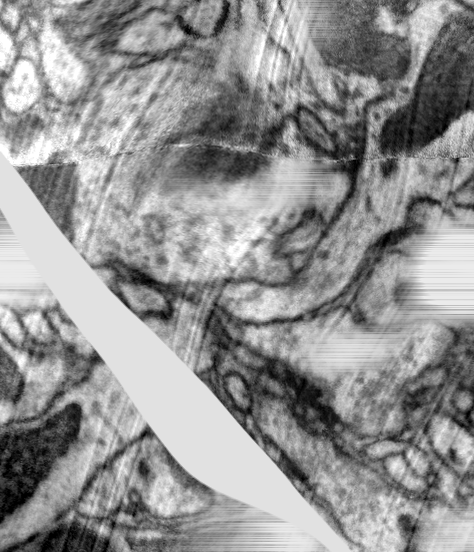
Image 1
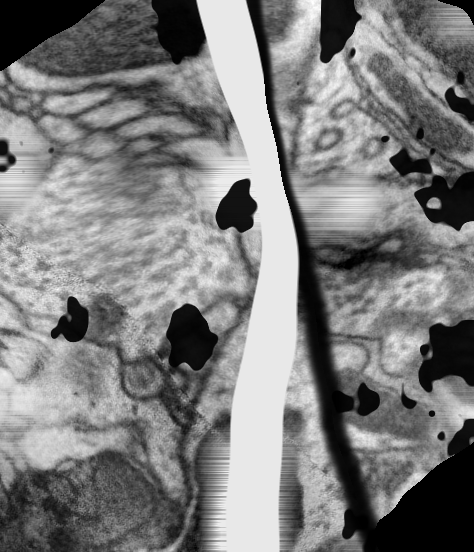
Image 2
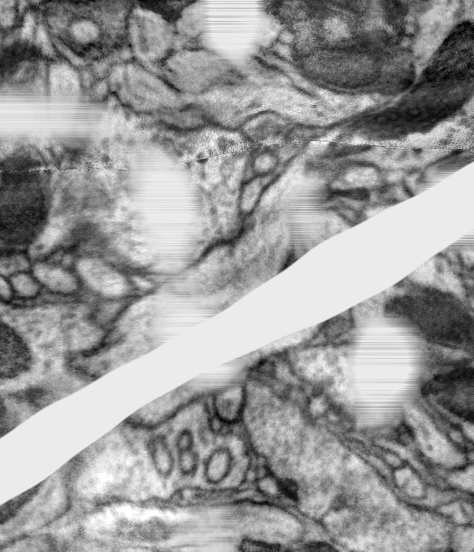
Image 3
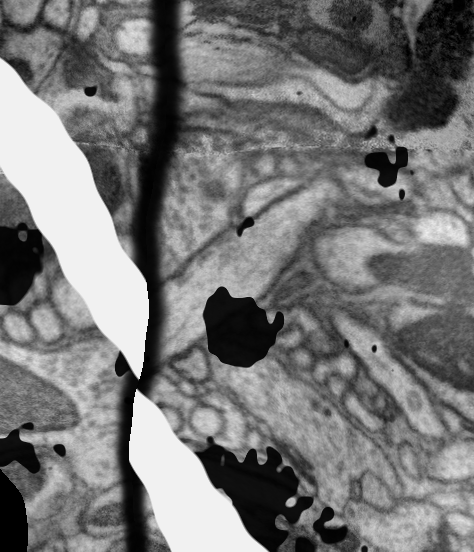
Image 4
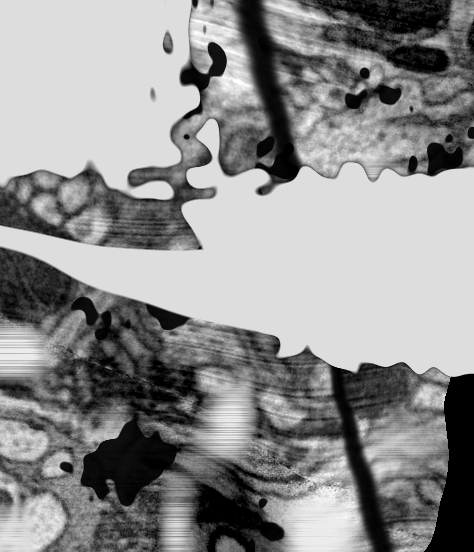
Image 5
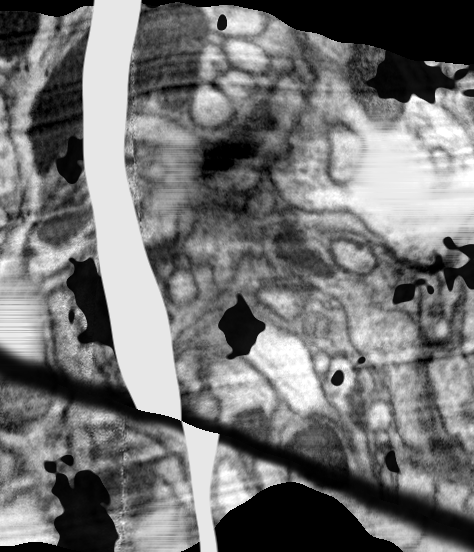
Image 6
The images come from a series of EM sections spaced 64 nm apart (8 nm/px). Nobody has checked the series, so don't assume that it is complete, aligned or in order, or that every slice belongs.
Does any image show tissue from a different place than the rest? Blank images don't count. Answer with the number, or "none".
none

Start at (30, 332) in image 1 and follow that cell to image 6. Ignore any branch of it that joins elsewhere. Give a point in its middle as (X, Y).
(237, 83)

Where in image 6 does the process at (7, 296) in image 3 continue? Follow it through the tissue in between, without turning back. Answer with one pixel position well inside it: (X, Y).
(246, 56)

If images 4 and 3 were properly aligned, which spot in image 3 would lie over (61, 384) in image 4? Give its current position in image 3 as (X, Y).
(26, 332)

